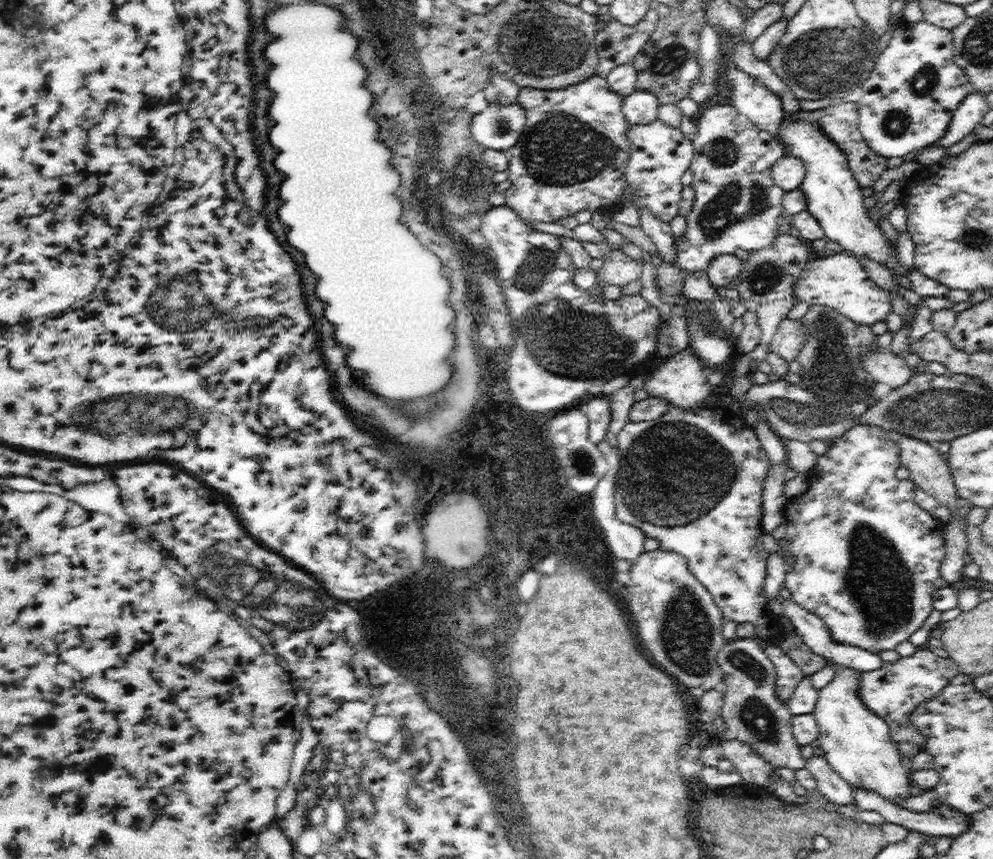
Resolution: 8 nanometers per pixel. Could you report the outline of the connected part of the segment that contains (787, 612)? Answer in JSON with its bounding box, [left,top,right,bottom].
[783,596,883,674]

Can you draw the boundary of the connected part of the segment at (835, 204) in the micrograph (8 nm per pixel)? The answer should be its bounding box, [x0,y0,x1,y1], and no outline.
[773,114,909,274]

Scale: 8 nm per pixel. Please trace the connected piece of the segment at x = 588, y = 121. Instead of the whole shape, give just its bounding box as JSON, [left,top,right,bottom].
[503,76,629,222]

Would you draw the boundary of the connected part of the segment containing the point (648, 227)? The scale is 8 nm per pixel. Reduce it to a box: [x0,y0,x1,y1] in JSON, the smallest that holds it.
[639,212,679,268]

